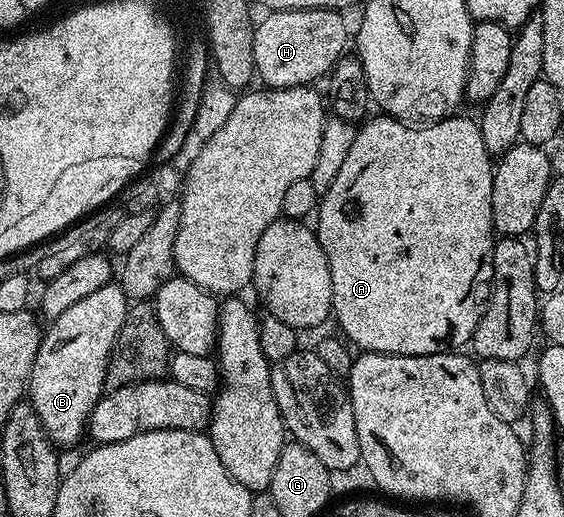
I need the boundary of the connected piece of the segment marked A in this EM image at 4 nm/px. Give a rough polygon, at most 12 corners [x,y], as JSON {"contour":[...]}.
{"contour":[[370,116],[320,194],[358,350],[460,350],[489,305],[474,118]]}

